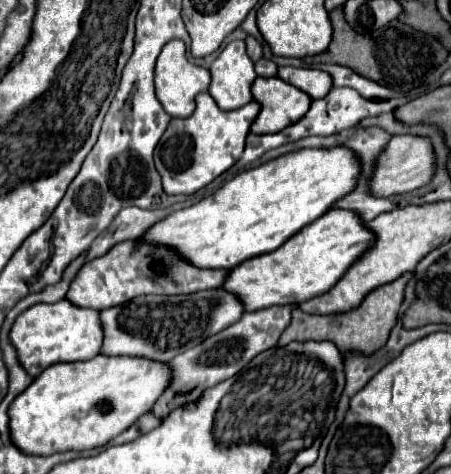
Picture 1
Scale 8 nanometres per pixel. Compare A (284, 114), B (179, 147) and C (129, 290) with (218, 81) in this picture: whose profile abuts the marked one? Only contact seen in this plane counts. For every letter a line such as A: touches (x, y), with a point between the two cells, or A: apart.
A: touches (251, 88)
B: touches (223, 109)
C: apart

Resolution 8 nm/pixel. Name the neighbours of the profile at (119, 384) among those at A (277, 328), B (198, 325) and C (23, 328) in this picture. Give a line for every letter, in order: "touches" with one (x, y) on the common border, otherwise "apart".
A: touches (166, 388)
B: touches (134, 356)
C: touches (66, 361)

